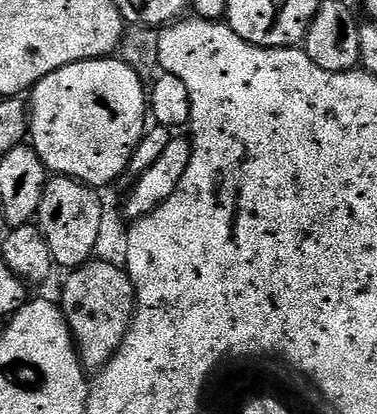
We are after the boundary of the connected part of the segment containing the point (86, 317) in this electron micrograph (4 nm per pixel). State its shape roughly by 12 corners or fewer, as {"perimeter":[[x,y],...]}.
{"perimeter":[[99,260],[64,278],[80,365],[99,372],[132,323],[128,271]]}

